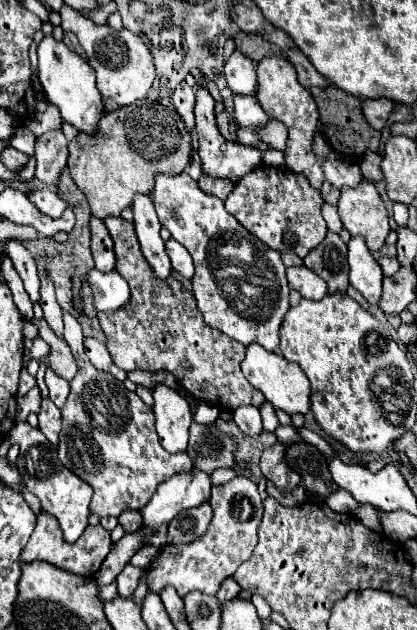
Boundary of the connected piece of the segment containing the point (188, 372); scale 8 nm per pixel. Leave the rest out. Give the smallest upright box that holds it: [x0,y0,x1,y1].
[99,216,265,410]

